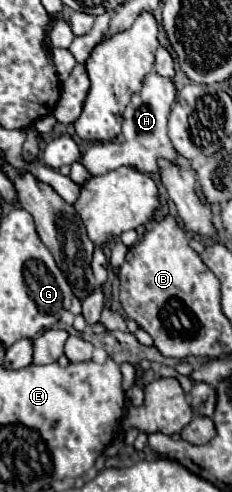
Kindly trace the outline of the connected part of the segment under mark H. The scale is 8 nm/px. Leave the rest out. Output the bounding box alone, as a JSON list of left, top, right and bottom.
[81,73,179,175]

